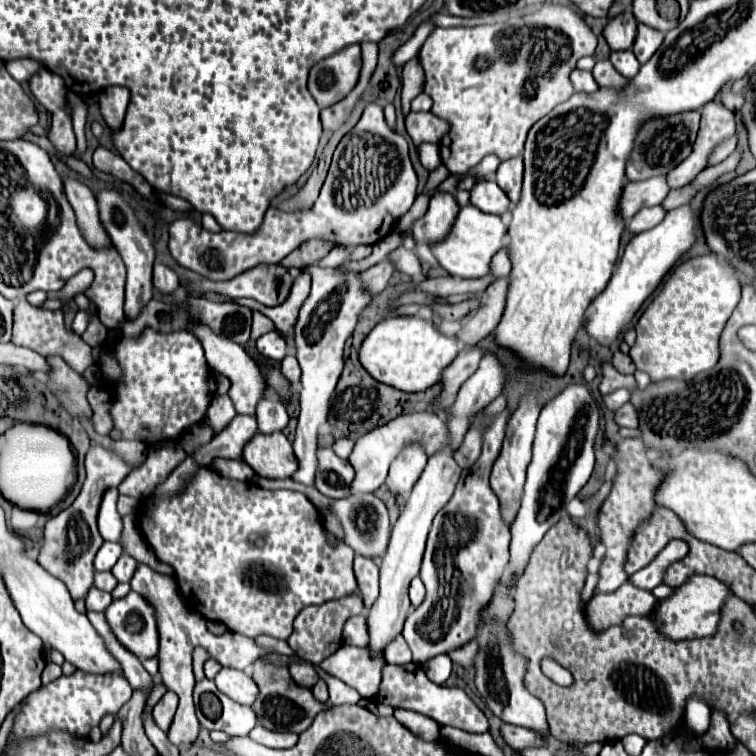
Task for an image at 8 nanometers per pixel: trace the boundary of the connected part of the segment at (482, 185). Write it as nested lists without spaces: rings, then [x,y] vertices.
[[[480,180],[472,190],[470,190],[470,204],[478,206],[482,212],[488,214],[504,214],[508,210],[508,196],[498,188],[496,182],[490,180]]]

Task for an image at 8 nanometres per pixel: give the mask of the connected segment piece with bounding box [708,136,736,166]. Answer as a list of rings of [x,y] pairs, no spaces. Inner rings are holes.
[[[732,136],[730,140],[726,140],[724,144],[720,144],[720,146],[714,150],[714,154],[712,154],[708,166],[714,166],[714,164],[722,162],[724,158],[728,158],[728,156],[734,152],[734,148],[736,148],[736,136]]]

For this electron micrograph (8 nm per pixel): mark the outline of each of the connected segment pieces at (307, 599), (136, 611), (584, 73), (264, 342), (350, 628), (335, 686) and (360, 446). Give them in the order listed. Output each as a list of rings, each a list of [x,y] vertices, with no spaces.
[[[198,468],[194,472],[194,476],[190,478],[188,486],[184,488],[184,492],[176,494],[176,496],[164,496],[164,498],[146,498],[142,502],[140,508],[140,518],[138,518],[138,526],[142,530],[142,536],[146,536],[146,542],[150,544],[152,552],[156,554],[156,558],[168,566],[172,566],[178,588],[180,588],[180,596],[184,598],[186,606],[198,614],[202,614],[206,620],[212,622],[222,622],[228,630],[244,634],[248,638],[256,638],[260,634],[278,638],[278,640],[288,640],[288,636],[292,634],[292,622],[298,616],[298,612],[310,604],[324,604],[330,600],[338,600],[344,596],[350,596],[356,592],[356,578],[354,578],[354,570],[352,570],[352,560],[354,554],[352,550],[348,550],[348,546],[344,546],[342,542],[332,548],[326,542],[326,534],[324,534],[324,526],[322,526],[322,514],[316,510],[316,506],[300,492],[292,492],[292,490],[264,490],[252,482],[240,482],[240,480],[230,480],[220,476],[218,472],[214,472],[212,468]]]
[[[130,592],[126,598],[114,600],[104,614],[116,640],[134,656],[152,658],[158,654],[154,610],[140,594]]]
[[[576,68],[576,70],[572,72],[570,80],[572,80],[576,92],[588,92],[588,94],[592,94],[592,92],[598,88],[598,84],[596,84],[594,78],[592,78],[592,72],[588,72],[588,70],[578,70],[578,68]]]
[[[266,332],[256,340],[256,348],[260,354],[274,358],[274,360],[282,360],[286,356],[286,342],[282,340],[280,334],[276,332]]]
[[[358,614],[354,618],[348,618],[346,624],[344,624],[344,630],[342,630],[342,638],[344,638],[344,644],[350,644],[350,646],[366,646],[368,642],[368,634],[366,634],[366,616],[364,614]]]
[[[324,674],[324,680],[326,680],[328,690],[330,690],[330,704],[334,704],[334,706],[358,704],[358,700],[362,698],[360,694],[356,694],[356,690],[352,690],[350,686],[344,686],[344,682],[340,682],[338,678]]]
[[[406,414],[406,416],[398,416],[392,422],[378,426],[376,430],[370,430],[368,434],[364,434],[362,438],[356,440],[352,454],[348,456],[348,462],[352,464],[356,476],[350,484],[350,492],[374,492],[380,484],[384,484],[384,476],[388,474],[388,468],[392,464],[392,460],[396,458],[396,454],[404,448],[406,442],[410,440],[420,440],[424,442],[424,448],[428,452],[428,456],[432,456],[436,450],[440,450],[446,444],[448,432],[446,432],[446,424],[442,418],[434,416],[434,414]]]

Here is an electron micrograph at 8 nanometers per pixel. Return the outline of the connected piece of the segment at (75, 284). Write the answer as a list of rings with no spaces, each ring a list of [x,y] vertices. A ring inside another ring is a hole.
[[[83,269],[70,280],[68,280],[65,286],[57,292],[49,292],[48,298],[60,298],[60,300],[73,299],[76,293],[81,293],[94,279],[94,273],[90,269]]]

